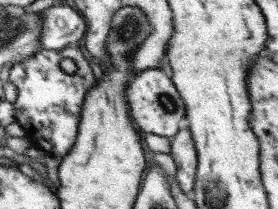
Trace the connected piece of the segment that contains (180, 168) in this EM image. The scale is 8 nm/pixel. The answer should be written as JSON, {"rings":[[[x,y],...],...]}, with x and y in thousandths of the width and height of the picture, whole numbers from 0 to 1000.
{"rings":[[[644,612],[619,656],[612,751],[629,789],[629,861],[658,923],[694,909],[705,809],[705,722],[691,646],[673,617]]]}

